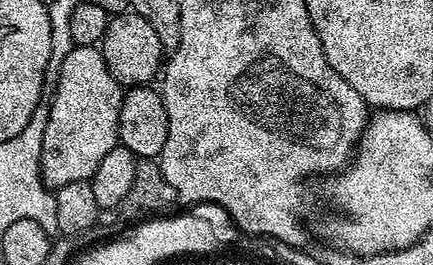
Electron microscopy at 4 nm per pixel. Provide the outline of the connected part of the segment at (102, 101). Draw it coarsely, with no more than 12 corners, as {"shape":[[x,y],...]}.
{"shape":[[69,48],[46,111],[40,179],[89,180],[119,146],[120,84]]}

